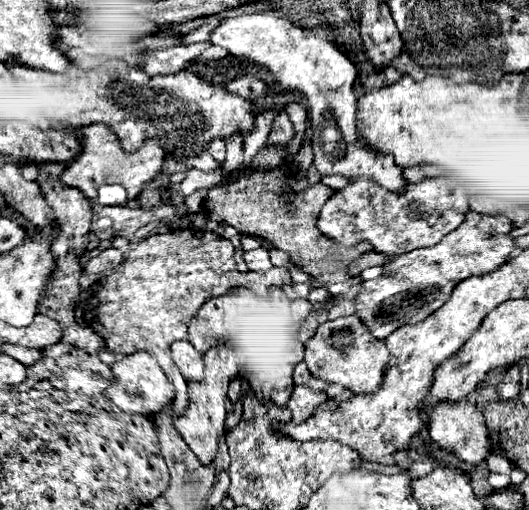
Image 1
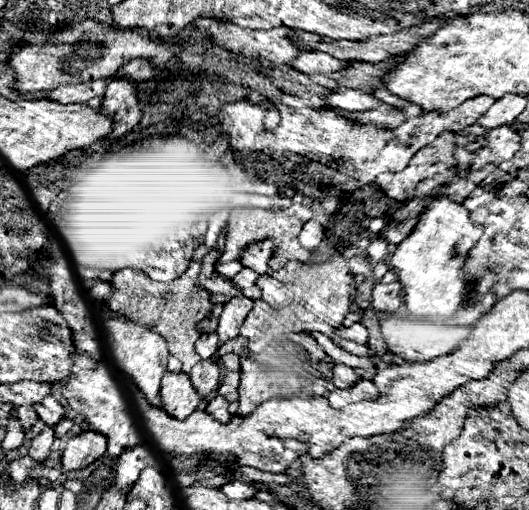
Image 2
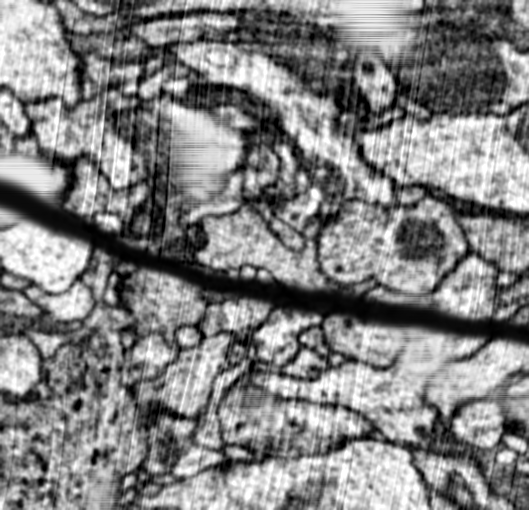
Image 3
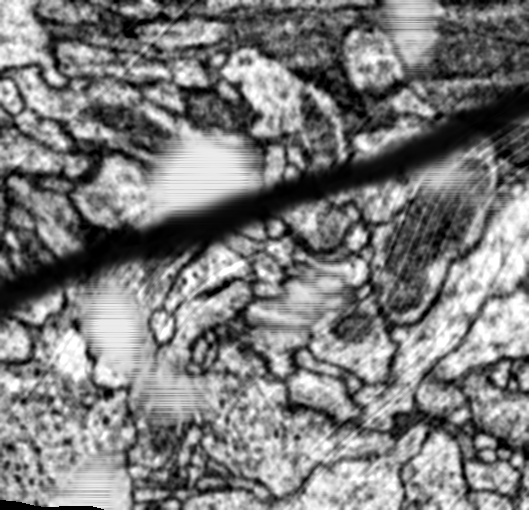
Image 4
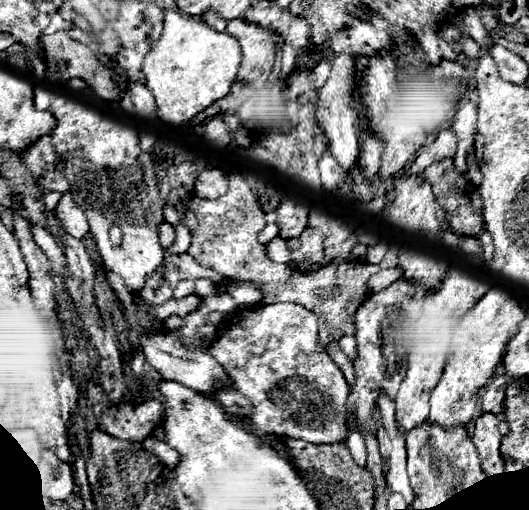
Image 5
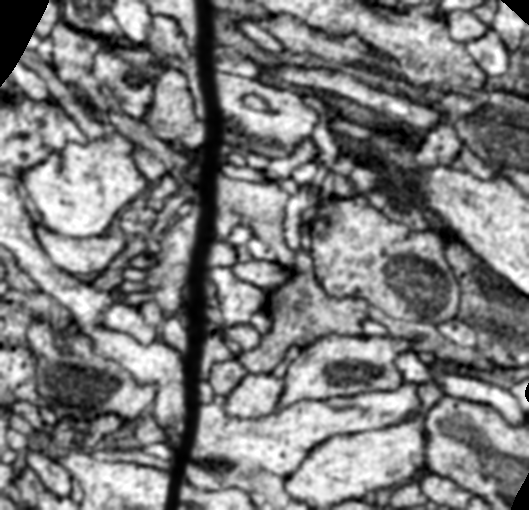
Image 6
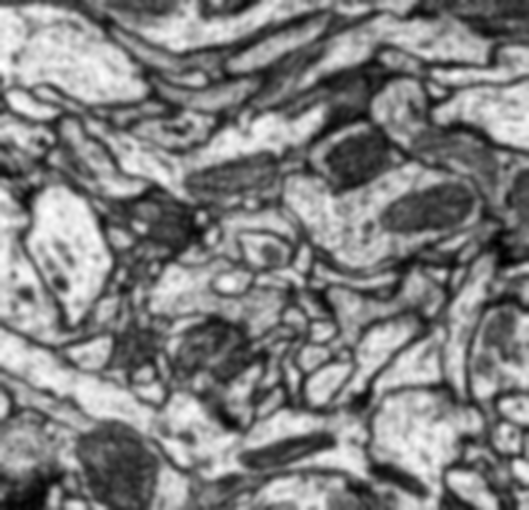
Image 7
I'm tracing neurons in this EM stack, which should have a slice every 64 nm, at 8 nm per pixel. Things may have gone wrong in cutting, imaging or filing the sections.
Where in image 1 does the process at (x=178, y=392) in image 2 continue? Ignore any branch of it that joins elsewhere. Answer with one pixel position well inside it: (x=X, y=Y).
(x=338, y=350)

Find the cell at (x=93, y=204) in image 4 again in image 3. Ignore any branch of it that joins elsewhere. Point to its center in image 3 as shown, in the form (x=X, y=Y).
(x=89, y=193)

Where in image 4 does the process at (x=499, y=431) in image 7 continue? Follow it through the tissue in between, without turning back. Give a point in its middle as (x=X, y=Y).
(x=499, y=376)

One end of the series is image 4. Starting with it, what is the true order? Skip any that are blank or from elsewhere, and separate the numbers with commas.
4, 1, 3, 5, 6, 2, 7

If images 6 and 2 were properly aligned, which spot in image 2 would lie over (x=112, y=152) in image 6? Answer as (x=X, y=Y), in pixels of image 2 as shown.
(x=447, y=225)

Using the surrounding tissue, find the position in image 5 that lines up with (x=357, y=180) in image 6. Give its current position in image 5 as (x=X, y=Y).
(x=189, y=345)

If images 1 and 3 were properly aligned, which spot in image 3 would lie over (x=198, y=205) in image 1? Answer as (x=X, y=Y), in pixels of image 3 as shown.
(x=188, y=233)

